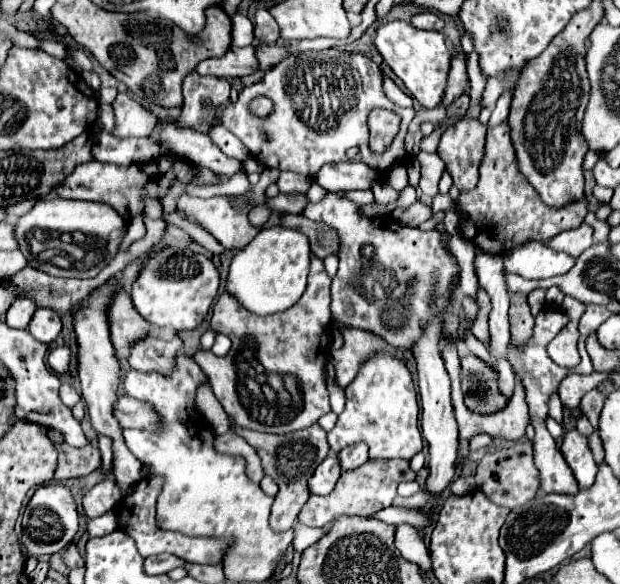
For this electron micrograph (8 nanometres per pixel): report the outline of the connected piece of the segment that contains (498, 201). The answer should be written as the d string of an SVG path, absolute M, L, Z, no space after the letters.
M504 121L496 127L488 127L486 153L480 165L478 185L470 191L460 191L460 197L454 203L454 211L460 215L460 235L466 241L484 253L506 255L518 245L526 245L528 241L548 243L554 235L580 227L588 213L588 199L584 197L570 201L560 209L544 205L536 189L518 169L510 127Z

